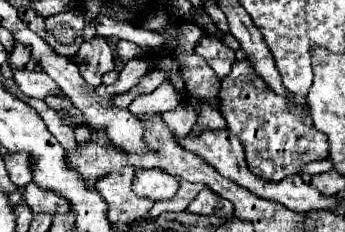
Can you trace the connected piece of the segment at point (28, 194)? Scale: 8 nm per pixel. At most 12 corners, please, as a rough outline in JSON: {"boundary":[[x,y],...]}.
{"boundary":[[34,183],[22,199],[34,215],[68,213],[68,203]]}

